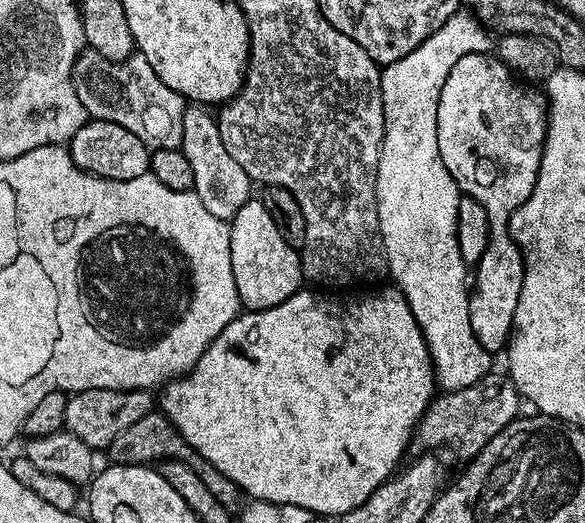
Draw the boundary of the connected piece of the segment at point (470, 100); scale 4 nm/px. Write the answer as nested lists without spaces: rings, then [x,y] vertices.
[[[477,53],[462,57],[454,65],[454,69],[450,69],[450,77],[446,77],[446,85],[442,85],[442,93],[438,97],[438,153],[442,157],[442,165],[446,165],[450,177],[454,177],[461,192],[467,198],[478,201],[478,205],[482,205],[482,209],[486,209],[486,217],[490,225],[488,239],[496,239],[496,231],[508,231],[509,217],[526,202],[538,181],[540,162],[544,152],[544,138],[548,135],[548,100],[541,92],[539,95],[535,89],[537,89],[535,86],[517,78],[495,54]]]

